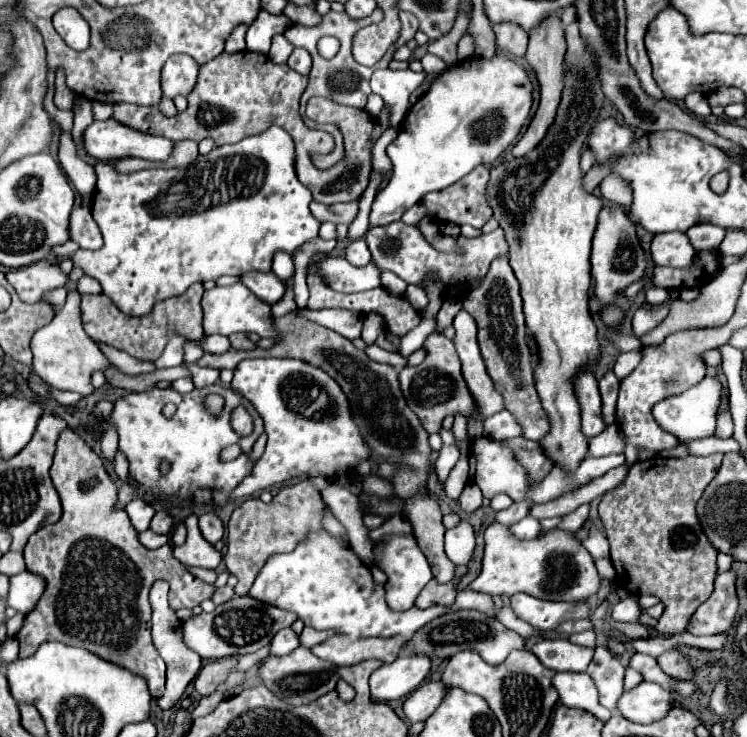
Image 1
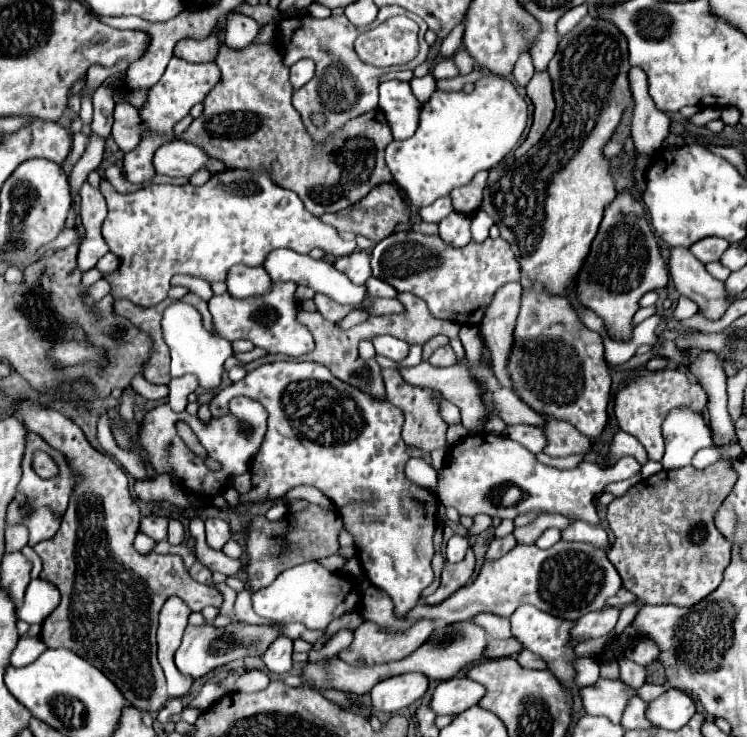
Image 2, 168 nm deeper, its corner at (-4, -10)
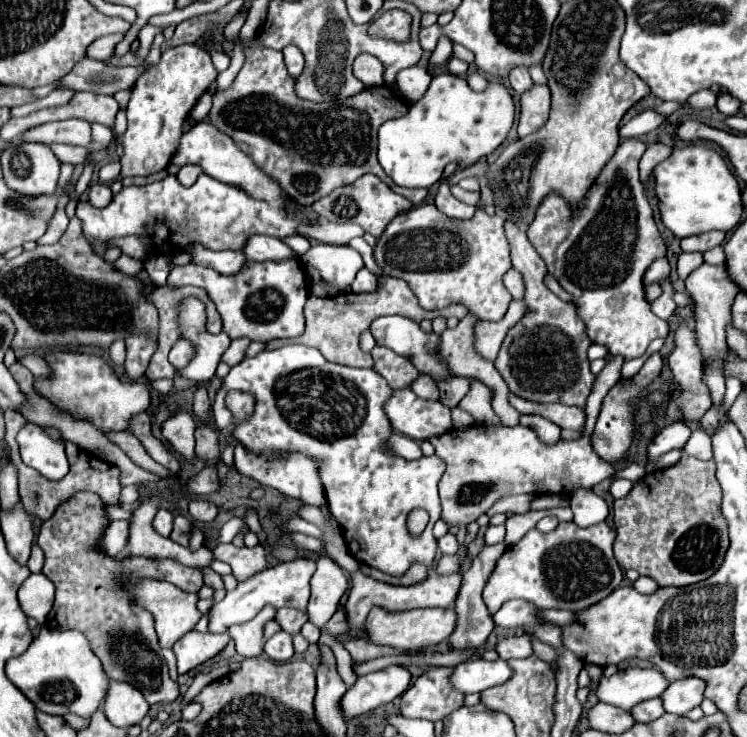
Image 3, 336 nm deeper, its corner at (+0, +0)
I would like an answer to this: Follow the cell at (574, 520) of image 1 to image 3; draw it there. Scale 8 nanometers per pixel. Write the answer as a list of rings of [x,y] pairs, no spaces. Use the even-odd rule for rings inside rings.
[[[628,479],[614,480],[610,486],[610,493],[614,499],[623,498],[629,493],[633,484],[634,482]]]

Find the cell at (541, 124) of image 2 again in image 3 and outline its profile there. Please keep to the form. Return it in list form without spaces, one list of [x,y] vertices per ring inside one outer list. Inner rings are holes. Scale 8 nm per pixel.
[[[533,84],[527,92],[521,94],[521,116],[517,126],[519,138],[539,130],[541,124],[547,122],[549,104],[551,104],[551,94],[545,84]]]

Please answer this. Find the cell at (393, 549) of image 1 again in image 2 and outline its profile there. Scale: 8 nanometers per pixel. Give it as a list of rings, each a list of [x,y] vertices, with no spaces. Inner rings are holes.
[[[281,360],[281,362],[271,362],[271,364],[263,364],[255,370],[251,370],[243,380],[239,382],[233,382],[231,386],[219,390],[219,394],[209,402],[209,408],[211,408],[211,414],[213,418],[219,418],[225,414],[225,406],[229,404],[229,400],[233,396],[249,396],[257,402],[261,402],[265,406],[265,410],[269,412],[269,420],[267,420],[267,434],[259,446],[259,452],[255,454],[253,462],[251,462],[251,478],[253,478],[253,488],[249,494],[243,494],[239,498],[239,504],[255,504],[255,502],[265,502],[267,498],[281,498],[285,492],[289,492],[291,488],[295,486],[301,486],[301,484],[311,484],[315,488],[319,488],[333,504],[335,504],[335,510],[337,514],[347,522],[345,530],[355,538],[355,548],[357,548],[357,558],[365,570],[365,576],[369,578],[369,582],[381,590],[385,590],[391,600],[395,602],[395,616],[397,618],[403,618],[413,606],[417,606],[419,602],[419,594],[423,588],[427,588],[433,580],[433,570],[431,570],[431,558],[435,554],[435,546],[433,546],[433,532],[437,528],[437,496],[423,488],[423,486],[417,486],[415,482],[411,482],[407,476],[405,476],[405,464],[409,460],[409,454],[407,454],[407,446],[405,442],[401,440],[401,426],[403,426],[403,412],[393,406],[387,398],[375,398],[371,394],[365,394],[361,392],[359,388],[347,384],[347,382],[341,382],[339,378],[335,378],[323,364],[319,362],[293,362],[293,360]]]

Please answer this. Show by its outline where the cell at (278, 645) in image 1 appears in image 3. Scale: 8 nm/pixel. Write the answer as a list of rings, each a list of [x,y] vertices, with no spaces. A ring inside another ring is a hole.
[[[277,632],[273,634],[267,642],[265,642],[265,654],[275,660],[275,662],[289,662],[293,658],[293,642],[291,642],[291,634],[287,632]]]

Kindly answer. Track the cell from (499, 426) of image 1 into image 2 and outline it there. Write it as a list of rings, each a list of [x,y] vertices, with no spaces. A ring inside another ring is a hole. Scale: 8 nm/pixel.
[[[507,426],[503,432],[507,438],[523,444],[533,454],[539,454],[547,446],[547,436],[539,426]]]

